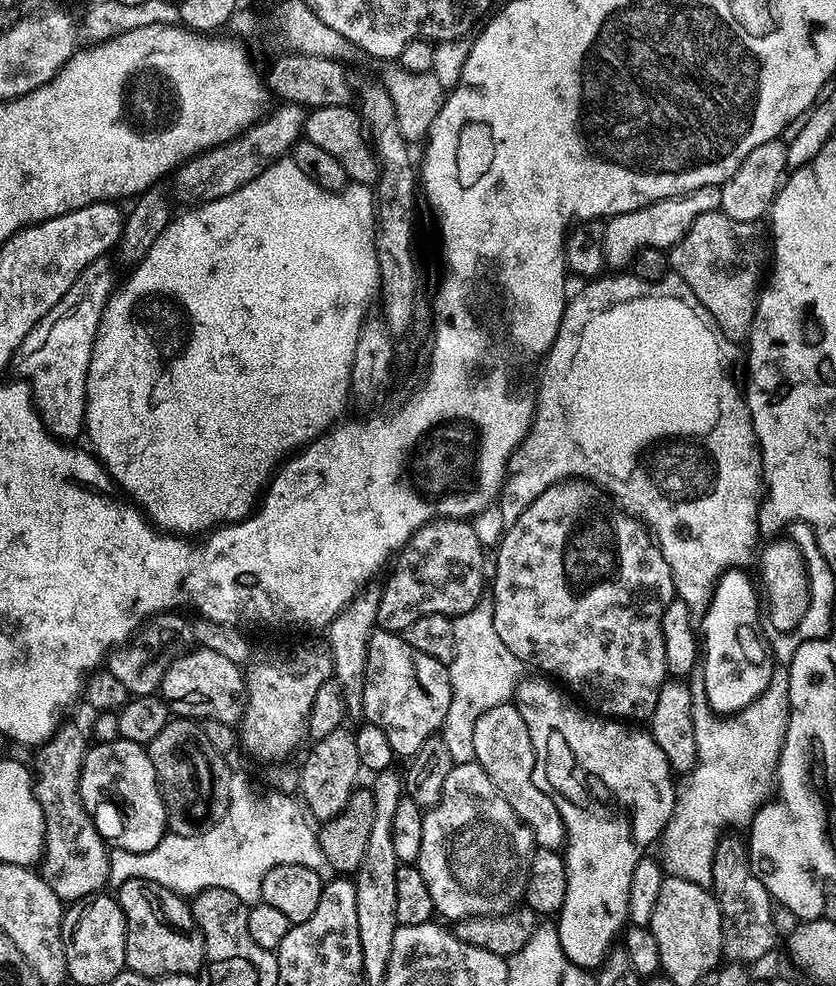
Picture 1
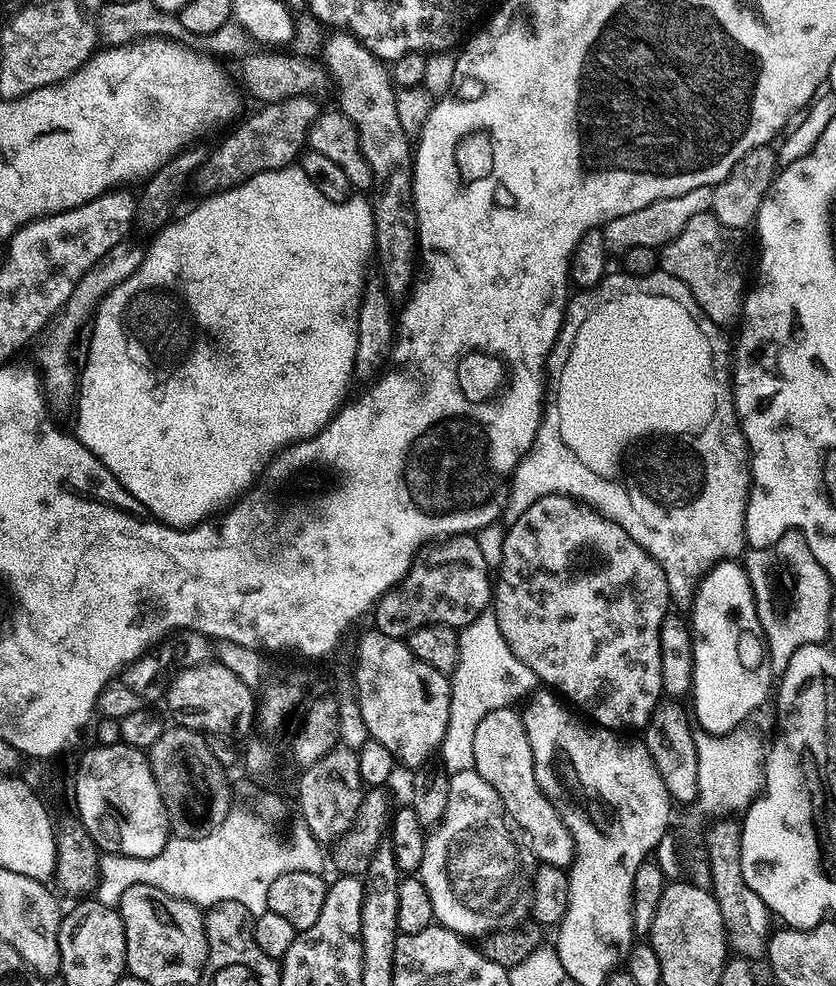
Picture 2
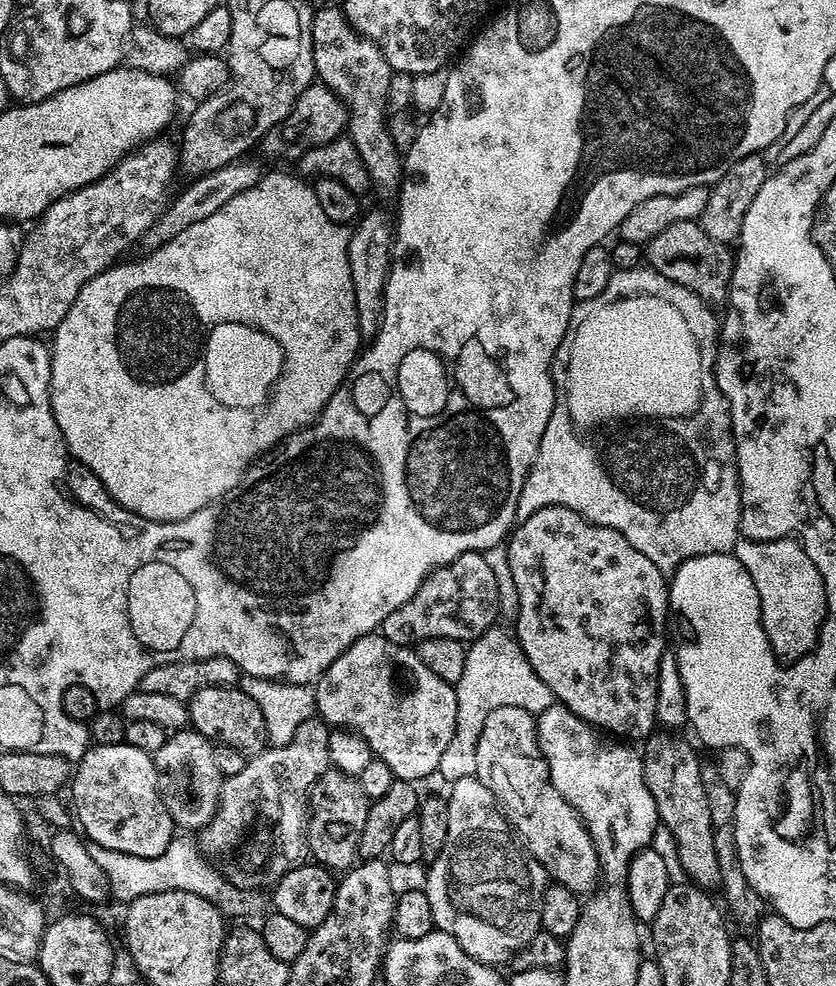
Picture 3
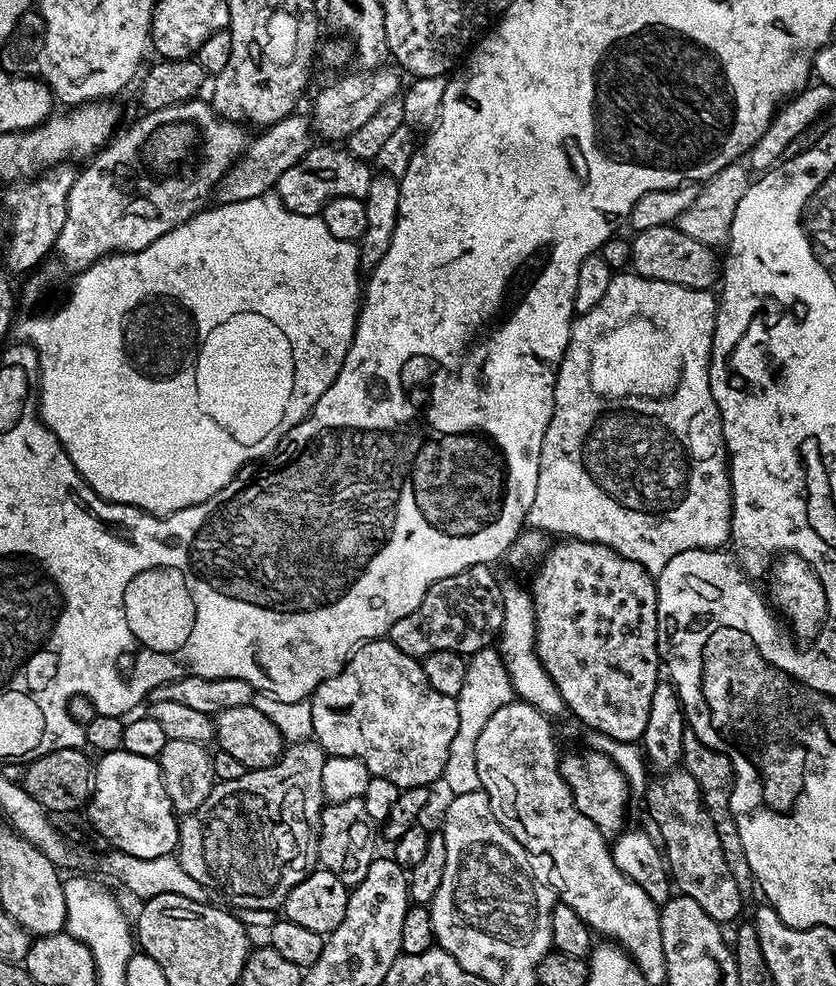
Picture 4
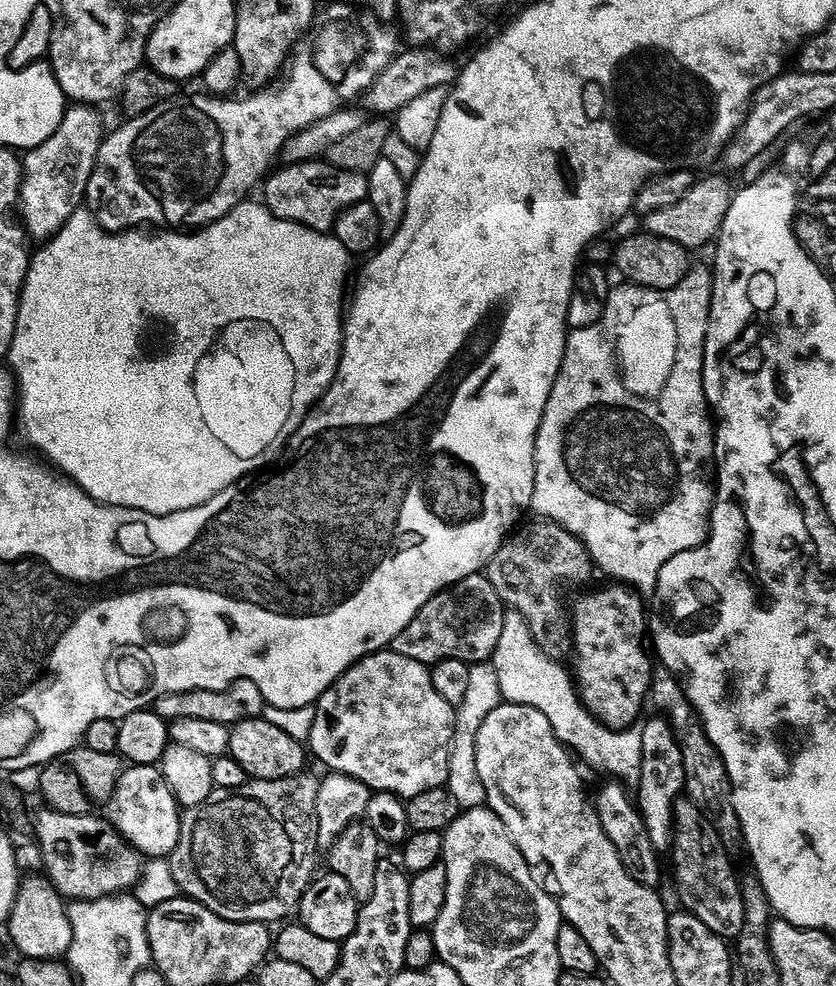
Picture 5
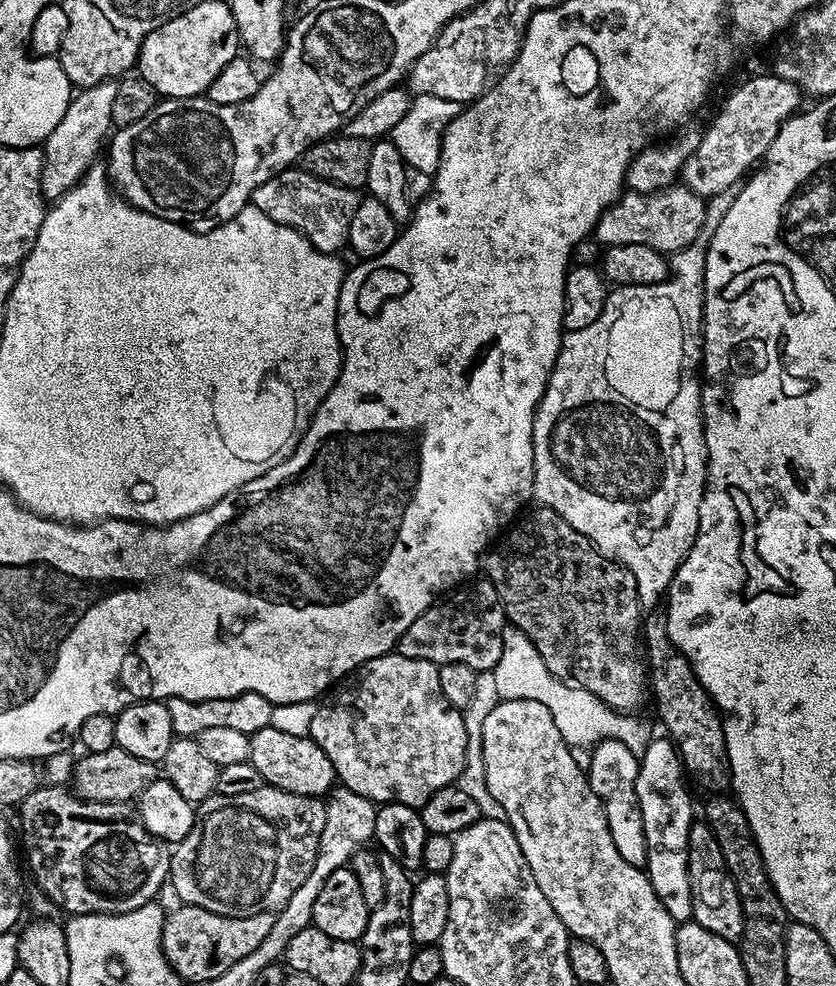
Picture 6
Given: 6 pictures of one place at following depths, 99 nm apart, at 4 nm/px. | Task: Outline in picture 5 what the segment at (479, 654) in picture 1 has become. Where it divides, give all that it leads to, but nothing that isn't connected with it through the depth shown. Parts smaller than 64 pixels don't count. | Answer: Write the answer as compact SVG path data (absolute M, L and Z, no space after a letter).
M491 662L469 664L470 670L468 689L462 702L455 705L456 725L452 735L452 744L448 748L448 783L446 785L449 794L458 801L461 809L479 808L485 803L484 787L478 778L478 770L474 767L474 746L478 738L478 726L482 726L482 718L494 710L502 702L500 687L498 686L498 674L494 674L494 666Z

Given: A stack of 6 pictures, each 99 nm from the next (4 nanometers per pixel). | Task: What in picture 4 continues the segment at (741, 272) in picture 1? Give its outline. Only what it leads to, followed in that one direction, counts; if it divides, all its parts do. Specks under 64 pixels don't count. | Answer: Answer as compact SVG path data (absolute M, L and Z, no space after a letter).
M672 224L650 226L650 230L636 232L631 237L632 257L630 268L638 276L651 280L670 282L687 288L711 289L721 279L722 264L709 245L695 241L682 234L679 227Z

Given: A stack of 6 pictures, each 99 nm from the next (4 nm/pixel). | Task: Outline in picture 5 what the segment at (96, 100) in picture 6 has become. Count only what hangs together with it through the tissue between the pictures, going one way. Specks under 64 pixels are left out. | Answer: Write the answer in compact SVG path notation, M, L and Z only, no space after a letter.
M79 102L65 107L58 130L54 130L46 142L23 153L18 216L20 212L22 227L33 241L49 240L66 218L85 203L84 191L96 165L100 142L106 135L96 112L99 111L93 105Z

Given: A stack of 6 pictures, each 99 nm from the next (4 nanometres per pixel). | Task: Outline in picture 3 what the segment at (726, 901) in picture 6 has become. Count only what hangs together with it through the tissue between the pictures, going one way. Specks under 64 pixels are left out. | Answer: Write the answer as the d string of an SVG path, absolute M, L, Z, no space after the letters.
M653 734L642 748L644 777L654 798L659 823L673 836L676 856L687 879L697 888L712 890L720 884L718 850L714 850L714 834L710 822L710 802L700 773L702 761L680 734Z

